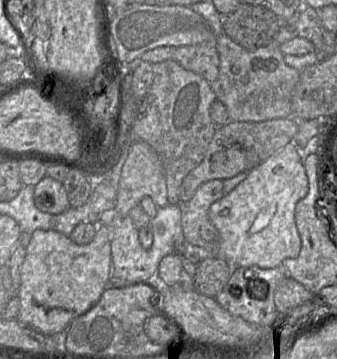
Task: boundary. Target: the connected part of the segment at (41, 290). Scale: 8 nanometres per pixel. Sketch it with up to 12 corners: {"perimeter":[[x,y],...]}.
{"perimeter":[[113,229],[35,230],[17,319],[58,335],[101,298]]}

